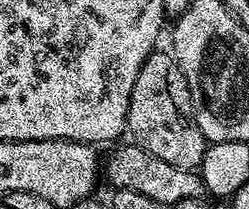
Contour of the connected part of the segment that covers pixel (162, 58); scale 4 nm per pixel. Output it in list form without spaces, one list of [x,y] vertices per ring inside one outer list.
[[[152,51],[145,65],[141,65],[141,73],[137,73],[137,81],[133,81],[127,131],[136,144],[153,153],[153,156],[167,161],[169,165],[194,171],[201,165],[209,144],[195,120],[185,73],[181,73],[174,54],[164,51]]]

